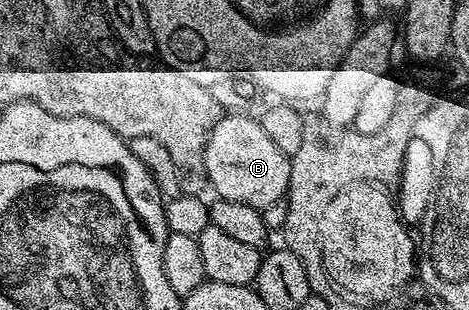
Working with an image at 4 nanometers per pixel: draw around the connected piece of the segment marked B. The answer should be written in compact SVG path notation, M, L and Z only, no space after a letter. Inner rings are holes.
M228 112L214 124L204 149L204 174L219 197L238 200L238 204L250 204L250 208L262 212L287 195L292 159L278 152L269 134L262 129L259 117L248 116L244 112Z

